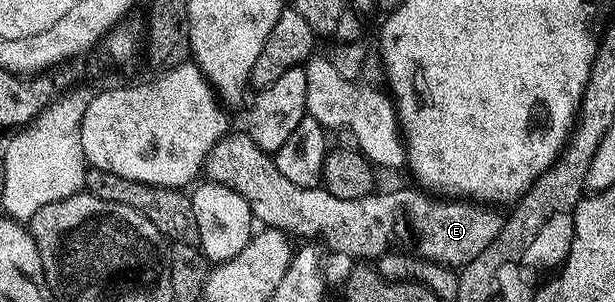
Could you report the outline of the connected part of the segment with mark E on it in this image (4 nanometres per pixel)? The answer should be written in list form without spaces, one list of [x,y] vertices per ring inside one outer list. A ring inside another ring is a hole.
[[[230,133],[226,135],[211,154],[208,155],[206,164],[206,175],[211,182],[221,183],[230,189],[238,197],[242,197],[250,205],[253,220],[264,227],[273,227],[287,233],[289,236],[296,235],[320,235],[324,231],[324,239],[340,255],[349,255],[352,261],[375,261],[389,250],[392,235],[404,235],[409,231],[412,239],[417,243],[419,254],[425,259],[435,263],[447,263],[453,269],[459,269],[464,264],[474,261],[494,237],[502,229],[505,221],[503,214],[499,215],[495,206],[484,201],[473,201],[468,197],[437,197],[424,189],[417,189],[415,186],[404,187],[401,191],[388,191],[385,195],[373,193],[361,199],[343,199],[334,197],[323,186],[299,187],[294,181],[282,177],[278,173],[278,165],[275,158],[269,152],[264,151],[247,133]]]

